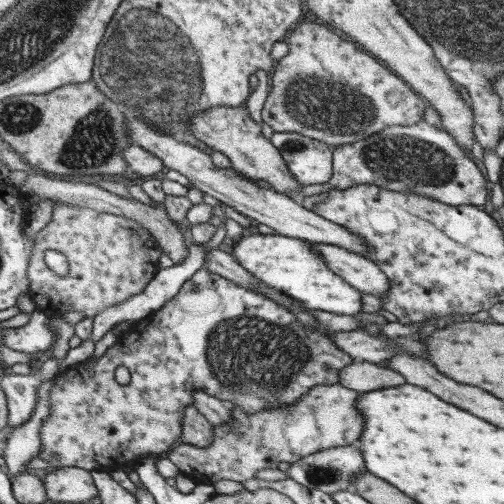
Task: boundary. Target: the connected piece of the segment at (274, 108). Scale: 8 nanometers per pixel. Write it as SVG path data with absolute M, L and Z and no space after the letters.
M301 23L296 26L296 29L290 34L290 38L287 41L290 51L286 56L277 61L277 67L272 74L272 88L269 93L267 102L265 103L264 110L262 111L263 122L271 126L274 133L276 132L294 132L301 136L312 137L313 140L330 144L331 146L341 144L351 144L357 142L362 138L371 136L376 132L385 130L389 126L394 124L400 124L401 126L415 124L422 120L423 111L429 104L412 91L397 75L392 73L387 67L385 67L380 61L377 61L373 56L366 52L359 52L353 44L349 42L343 42L339 36L335 36L331 30L327 30L327 27L319 26L316 23Z

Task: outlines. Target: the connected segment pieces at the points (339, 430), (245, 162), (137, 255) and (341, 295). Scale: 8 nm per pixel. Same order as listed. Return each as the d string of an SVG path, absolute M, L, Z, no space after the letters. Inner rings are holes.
M339 383L321 384L312 387L289 407L248 413L235 405L231 407L234 421L215 426L216 438L208 447L178 443L167 453L167 458L195 484L212 484L219 480L243 484L255 479L260 470L279 468L279 462L292 464L326 448L356 443L363 428L363 417L357 407L359 394Z
M245 105L237 108L209 108L207 112L199 112L193 118L192 129L192 134L197 136L198 140L213 150L226 154L232 160L237 174L257 181L266 181L280 193L289 194L302 187L288 167L280 149L272 143L271 138L265 138L261 126L249 116Z
M57 203L53 207L51 220L35 236L32 263L29 264L28 276L31 277L31 295L39 310L47 315L60 316L65 312L83 312L85 317L99 316L110 306L126 302L141 294L160 270L159 256L164 253L161 243L140 222L132 218L99 212L79 205L65 206ZM46 250L58 250L67 256L70 271L67 276L57 275L45 262Z
M281 234L247 235L232 248L239 264L249 269L253 276L267 286L276 288L294 298L305 309L322 310L340 315L357 315L361 310L361 292L353 288L341 276L337 276L324 263L321 254L312 248L312 243Z

